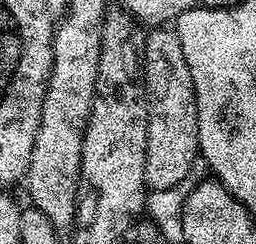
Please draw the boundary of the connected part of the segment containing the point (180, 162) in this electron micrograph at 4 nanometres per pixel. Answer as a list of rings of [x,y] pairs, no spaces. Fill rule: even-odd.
[[[154,29],[147,34],[144,86],[150,117],[146,186],[150,191],[172,189],[172,185],[180,185],[180,181],[191,178],[194,159],[196,163],[199,158],[196,89],[192,85],[192,73],[188,73],[188,61],[184,61],[184,49],[180,49],[177,30]]]

